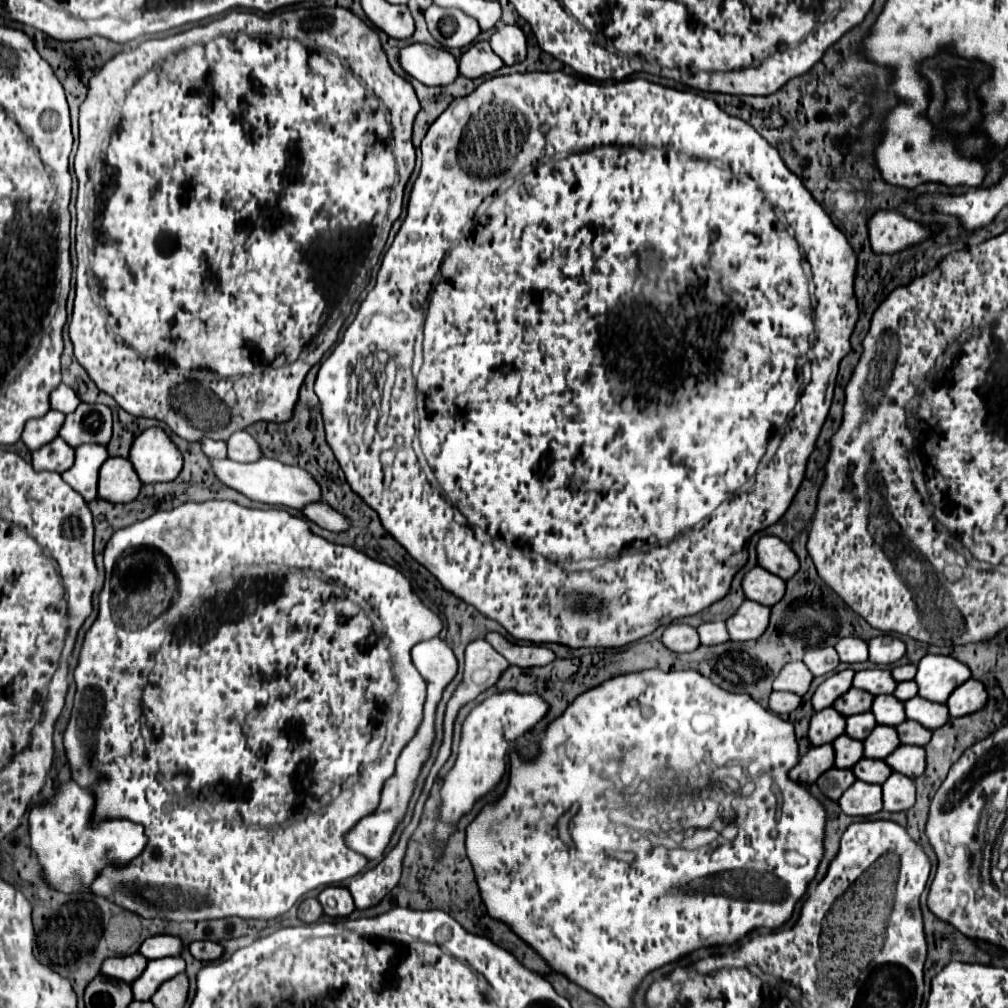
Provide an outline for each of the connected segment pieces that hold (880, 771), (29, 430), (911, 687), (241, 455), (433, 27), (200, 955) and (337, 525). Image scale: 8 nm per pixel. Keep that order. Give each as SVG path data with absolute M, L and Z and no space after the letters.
M861 758L851 770L859 780L869 784L883 784L893 772L883 760L869 760L869 758Z
M49 410L45 416L29 420L29 422L25 424L25 430L23 430L21 440L25 442L25 446L27 446L29 450L41 448L43 444L51 442L51 440L57 436L57 432L59 432L59 428L61 428L61 424L63 424L63 418L65 418L65 416L63 416L61 412Z
M911 680L911 682L899 682L897 688L895 688L895 692L893 692L893 696L895 696L897 700L905 702L905 700L917 696L917 684L915 684L913 680Z
M239 430L227 440L227 456L237 462L253 462L261 458L261 450L245 430Z
M431 4L425 10L425 20L431 36L445 48L465 48L473 44L481 32L477 20L457 8L439 8Z
M193 942L193 944L189 944L189 952L195 960L213 962L223 954L223 946L215 944L215 942Z
M313 502L307 504L305 510L301 510L305 518L309 518L311 522L315 522L317 526L331 530L331 532L343 532L349 528L345 516L341 516L337 510L333 510L329 504L325 502Z

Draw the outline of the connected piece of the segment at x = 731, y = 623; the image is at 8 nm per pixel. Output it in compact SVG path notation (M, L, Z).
M745 600L737 608L737 612L725 622L729 638L733 642L745 642L745 640L759 638L769 624L769 614L771 614L769 606L757 604L753 600Z

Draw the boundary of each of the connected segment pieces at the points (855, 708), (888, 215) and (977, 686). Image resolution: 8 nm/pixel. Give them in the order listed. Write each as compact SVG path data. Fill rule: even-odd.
M851 688L849 692L845 692L843 696L839 696L835 702L833 702L833 708L837 712L841 712L843 716L853 716L853 714L861 714L861 712L867 712L873 704L873 694L865 692L865 690L857 690L857 688Z
M881 210L869 220L869 240L877 254L895 254L929 236L929 228L899 216L893 210Z
M969 678L961 686L957 686L955 692L949 696L949 700L947 700L949 716L951 718L959 718L959 716L977 712L979 708L983 708L985 702L987 702L985 686L979 680Z

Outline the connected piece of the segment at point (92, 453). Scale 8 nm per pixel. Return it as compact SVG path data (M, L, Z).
M79 444L75 448L75 464L65 470L63 480L79 492L87 502L97 498L97 474L101 464L109 458L107 448L101 444Z

